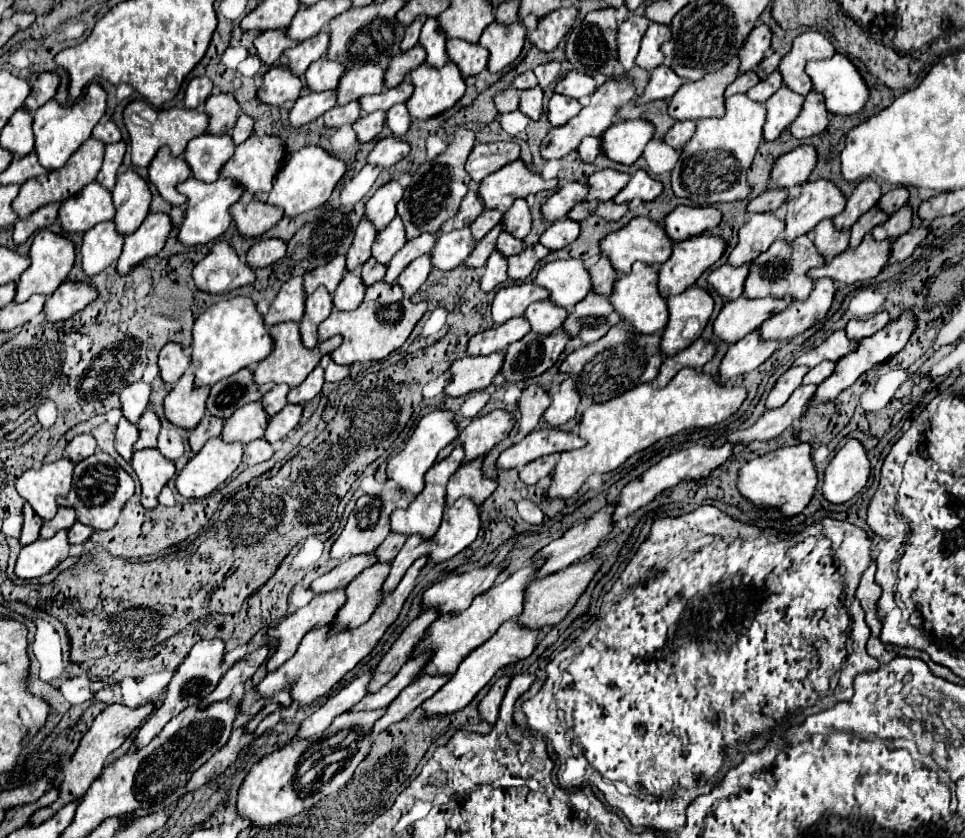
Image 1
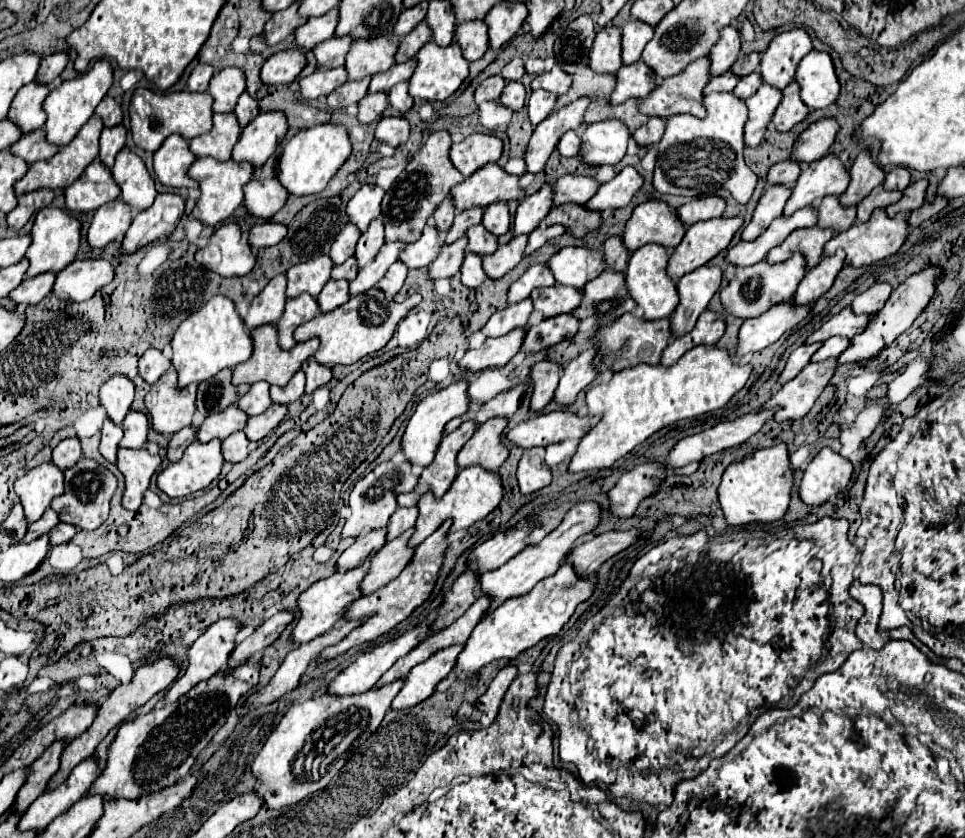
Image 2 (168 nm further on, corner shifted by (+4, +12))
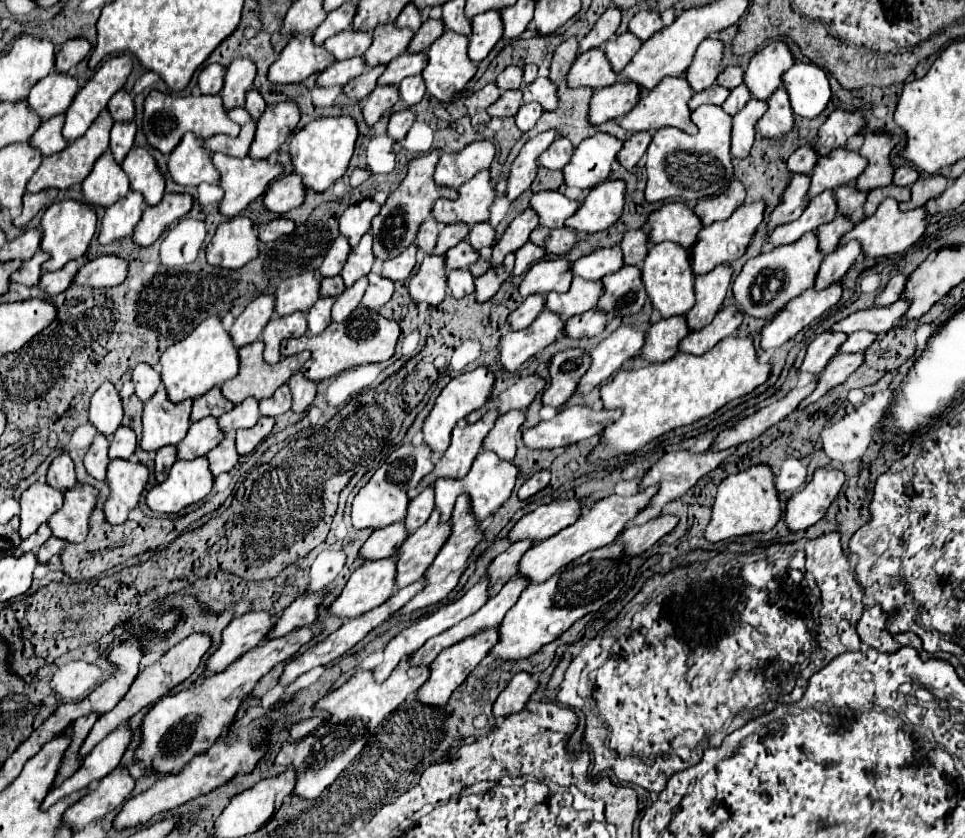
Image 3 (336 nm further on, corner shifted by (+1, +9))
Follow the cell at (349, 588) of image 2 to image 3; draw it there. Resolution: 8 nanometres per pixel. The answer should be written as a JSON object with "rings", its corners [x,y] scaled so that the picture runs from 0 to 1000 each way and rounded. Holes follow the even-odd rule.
{"rings":[[[413,662],[393,669],[378,669],[364,684],[358,703],[345,717],[341,732],[353,739],[366,739],[399,720],[409,703],[411,667]]]}

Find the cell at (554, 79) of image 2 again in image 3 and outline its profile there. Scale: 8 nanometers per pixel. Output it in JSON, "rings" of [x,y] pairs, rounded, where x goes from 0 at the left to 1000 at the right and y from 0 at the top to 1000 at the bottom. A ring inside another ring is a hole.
{"rings":[[[556,92],[552,99],[546,101],[546,106],[542,109],[542,121],[554,121],[563,128],[563,132],[575,132],[575,128],[579,125],[575,118],[575,101],[563,92]]]}

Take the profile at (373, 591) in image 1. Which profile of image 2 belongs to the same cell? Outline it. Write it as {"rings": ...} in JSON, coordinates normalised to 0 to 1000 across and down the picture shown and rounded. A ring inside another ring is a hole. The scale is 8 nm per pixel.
{"rings":[[[427,632],[415,637],[410,644],[400,647],[394,654],[394,659],[390,659],[390,663],[383,668],[383,678],[373,697],[375,709],[385,709],[415,687],[415,683],[419,680],[419,675],[423,673],[423,668],[427,666],[427,659],[429,659],[421,652],[425,637],[427,637]]]}

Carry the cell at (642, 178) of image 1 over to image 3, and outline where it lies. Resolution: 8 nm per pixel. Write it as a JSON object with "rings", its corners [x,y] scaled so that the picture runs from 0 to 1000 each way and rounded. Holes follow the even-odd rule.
{"rings":[[[625,216],[612,226],[604,237],[604,245],[585,264],[585,271],[598,278],[619,278],[633,271],[646,254],[648,245],[648,218]]]}

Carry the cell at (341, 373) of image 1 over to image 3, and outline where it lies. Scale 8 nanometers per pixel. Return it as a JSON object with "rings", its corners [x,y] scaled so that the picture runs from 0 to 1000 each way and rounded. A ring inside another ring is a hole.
{"rings":[[[308,445],[306,450],[302,450],[297,455],[297,462],[299,462],[302,471],[304,471],[302,490],[314,493],[324,481],[324,474],[326,474],[326,467],[328,467],[328,457],[316,452],[314,445]]]}

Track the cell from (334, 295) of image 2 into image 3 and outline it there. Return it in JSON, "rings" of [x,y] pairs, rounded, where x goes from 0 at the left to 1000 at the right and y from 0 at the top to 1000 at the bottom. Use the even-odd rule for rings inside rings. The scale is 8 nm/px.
{"rings":[[[347,354],[343,357],[331,357],[322,371],[318,371],[318,402],[331,400],[341,385],[343,385],[343,366],[347,362]]]}

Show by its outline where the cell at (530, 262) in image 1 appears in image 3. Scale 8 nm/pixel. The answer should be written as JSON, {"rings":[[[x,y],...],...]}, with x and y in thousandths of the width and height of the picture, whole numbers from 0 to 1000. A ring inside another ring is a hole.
{"rings":[[[525,304],[523,311],[513,319],[513,321],[507,321],[503,328],[494,331],[492,333],[492,359],[494,362],[503,362],[507,359],[519,342],[519,338],[530,328],[532,323],[532,311],[534,311],[534,304]]]}

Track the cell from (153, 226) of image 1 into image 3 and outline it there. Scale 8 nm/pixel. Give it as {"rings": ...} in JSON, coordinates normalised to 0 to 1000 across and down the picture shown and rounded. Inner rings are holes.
{"rings":[[[173,230],[171,237],[165,245],[150,247],[146,264],[140,271],[138,288],[146,295],[159,292],[167,278],[188,259],[192,259],[200,247],[198,233],[185,233],[185,230]]]}

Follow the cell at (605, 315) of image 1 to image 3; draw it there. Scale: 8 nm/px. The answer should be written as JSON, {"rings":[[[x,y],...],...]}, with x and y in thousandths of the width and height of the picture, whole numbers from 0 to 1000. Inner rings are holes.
{"rings":[[[648,316],[644,323],[633,326],[623,333],[625,335],[625,354],[619,362],[619,369],[629,376],[652,378],[664,371],[670,347],[664,338],[662,319]]]}

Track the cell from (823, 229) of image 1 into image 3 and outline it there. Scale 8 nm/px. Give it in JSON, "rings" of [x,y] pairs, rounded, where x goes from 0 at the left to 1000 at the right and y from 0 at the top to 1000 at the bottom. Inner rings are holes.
{"rings":[[[874,221],[865,228],[869,254],[888,259],[894,252],[894,242],[898,235],[898,228],[890,228],[886,221]]]}

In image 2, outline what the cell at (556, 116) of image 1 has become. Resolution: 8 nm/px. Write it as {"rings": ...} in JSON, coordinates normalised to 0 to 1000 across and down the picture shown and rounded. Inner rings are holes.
{"rings":[[[553,107],[551,110],[551,115],[547,119],[547,138],[549,138],[551,150],[560,148],[562,143],[566,143],[572,136],[576,119],[578,119],[578,115],[572,110],[566,110],[566,107]]]}

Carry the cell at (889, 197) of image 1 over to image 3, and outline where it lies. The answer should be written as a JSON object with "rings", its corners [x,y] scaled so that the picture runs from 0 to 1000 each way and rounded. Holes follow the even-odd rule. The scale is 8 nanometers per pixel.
{"rings":[[[932,199],[932,202],[927,204],[925,218],[932,221],[932,223],[940,223],[940,221],[946,221],[946,218],[950,216],[950,211],[952,211],[950,202],[946,202],[946,199]]]}

